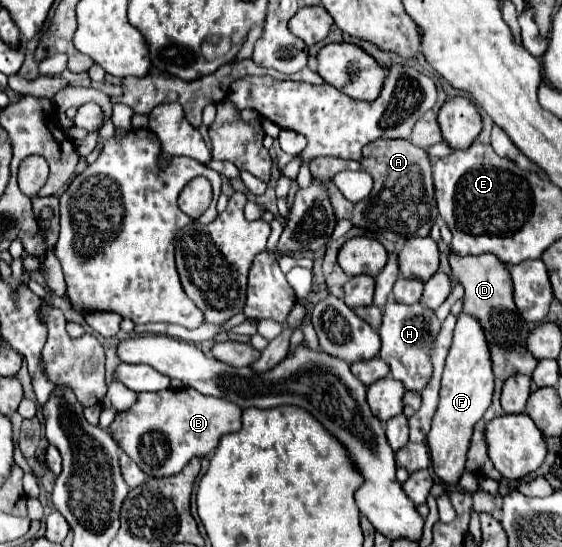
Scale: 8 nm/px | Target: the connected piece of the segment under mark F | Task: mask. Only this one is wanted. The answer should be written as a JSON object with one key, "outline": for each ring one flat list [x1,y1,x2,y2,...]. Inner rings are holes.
{"outline":[[462,312,456,320,452,346,446,356,446,366,442,374,440,404,428,434,432,468,446,486,456,486,462,476,474,424,488,410,492,402,492,392,494,392,494,376,492,376,490,350,484,338,484,330,476,318]]}

